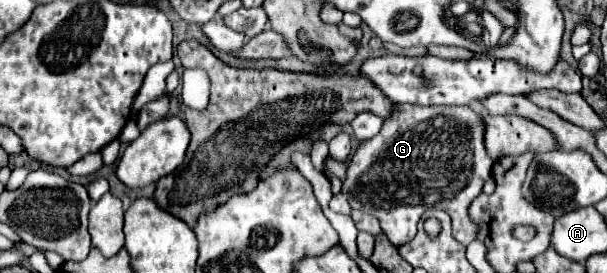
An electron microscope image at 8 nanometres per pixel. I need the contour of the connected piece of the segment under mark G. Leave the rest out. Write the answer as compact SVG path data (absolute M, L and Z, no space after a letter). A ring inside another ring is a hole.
M395 105L393 117L383 123L381 131L379 131L375 137L367 139L367 141L363 141L363 143L359 145L357 153L353 155L353 159L351 159L351 163L349 163L347 179L343 181L341 191L347 195L351 209L359 209L359 211L365 211L365 213L375 215L375 217L381 221L381 229L391 237L389 241L393 241L393 245L397 245L397 247L415 237L415 233L417 233L417 221L419 221L419 217L421 217L429 207L447 211L447 213L453 217L453 237L455 237L457 241L461 241L463 245L469 245L471 241L475 241L477 225L475 225L473 219L469 217L467 209L469 209L471 201L473 201L477 195L483 193L483 185L485 185L485 181L487 181L489 175L491 175L491 165L493 165L493 161L489 159L489 155L485 153L485 147L483 147L483 121L481 121L481 117L479 117L477 113L473 113L473 109L469 109L469 107L415 107L415 105Z

